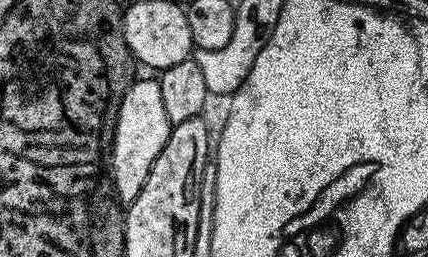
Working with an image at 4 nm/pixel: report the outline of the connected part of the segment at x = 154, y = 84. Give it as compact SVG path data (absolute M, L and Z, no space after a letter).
M134 80L123 95L123 103L119 107L119 115L113 128L113 148L107 157L113 191L118 202L131 203L139 195L139 191L143 191L143 183L147 183L147 175L155 159L159 159L159 151L163 151L167 143L170 128L167 111L163 111L160 80Z

